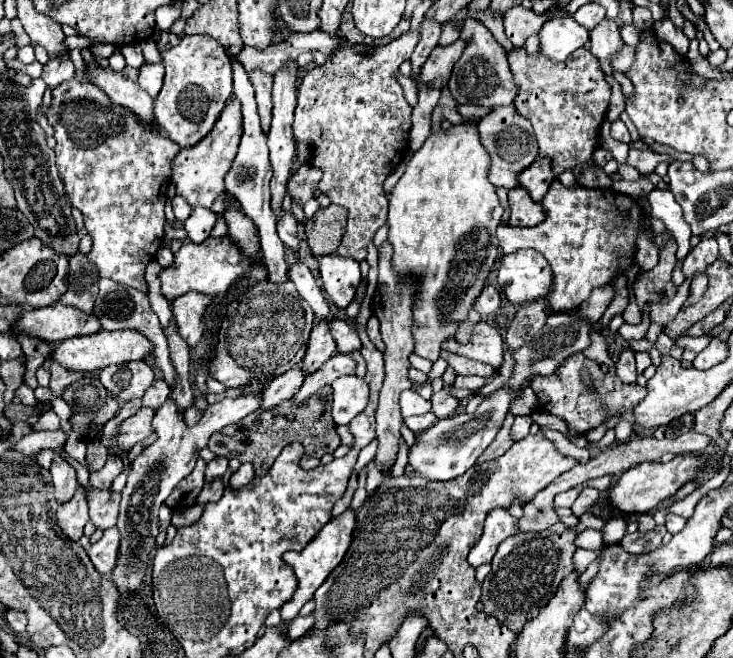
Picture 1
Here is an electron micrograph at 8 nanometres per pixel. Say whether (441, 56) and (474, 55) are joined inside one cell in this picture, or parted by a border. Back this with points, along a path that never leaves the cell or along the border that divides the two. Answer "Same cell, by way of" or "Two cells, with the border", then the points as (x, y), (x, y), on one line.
Two cells, with the border (447, 86), (454, 65), (462, 56), (462, 53), (465, 51), (467, 45), (467, 40), (460, 39)

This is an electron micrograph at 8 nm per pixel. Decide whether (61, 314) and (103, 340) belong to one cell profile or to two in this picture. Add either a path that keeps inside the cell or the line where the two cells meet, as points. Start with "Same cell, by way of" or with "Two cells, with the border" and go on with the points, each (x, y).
Two cells, with the border (55, 345), (60, 344), (62, 341), (73, 339), (74, 337), (79, 337), (82, 335), (91, 335), (94, 333), (98, 333), (98, 331), (102, 330)

